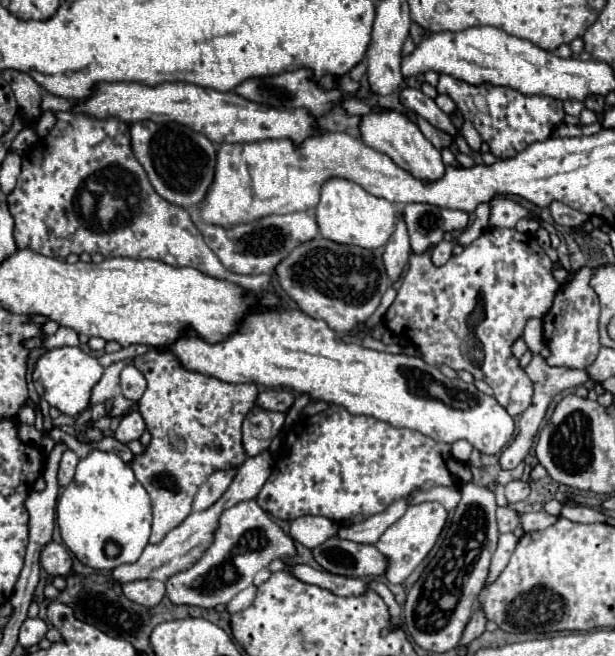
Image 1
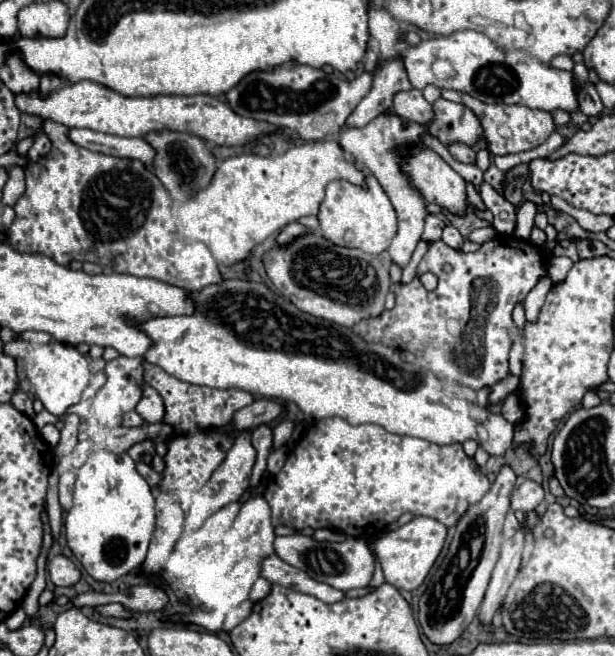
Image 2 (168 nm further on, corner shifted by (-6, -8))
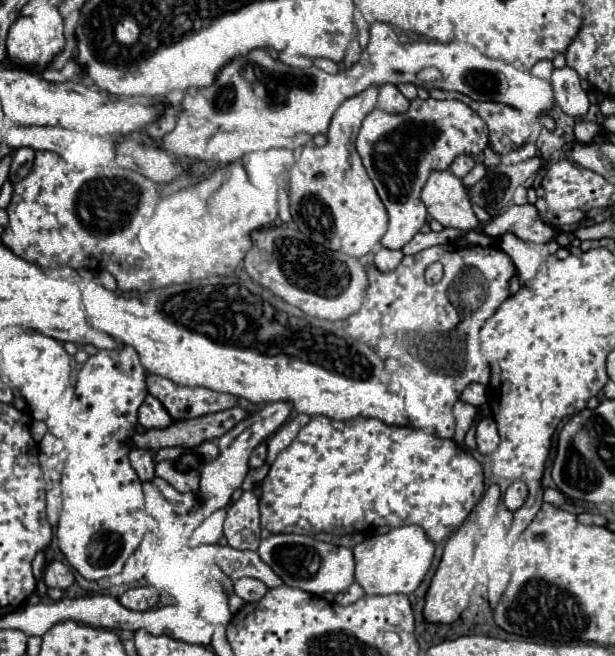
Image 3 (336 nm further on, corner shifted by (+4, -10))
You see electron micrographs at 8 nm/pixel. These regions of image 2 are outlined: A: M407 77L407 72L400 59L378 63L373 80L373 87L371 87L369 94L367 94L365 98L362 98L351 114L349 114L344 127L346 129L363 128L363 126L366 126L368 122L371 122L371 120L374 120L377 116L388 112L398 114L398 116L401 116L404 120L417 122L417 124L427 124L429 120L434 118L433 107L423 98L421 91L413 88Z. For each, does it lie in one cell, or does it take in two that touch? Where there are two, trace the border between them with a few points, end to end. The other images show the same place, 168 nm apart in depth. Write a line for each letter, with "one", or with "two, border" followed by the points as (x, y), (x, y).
A: two, border (413, 88), (400, 90), (392, 98), (392, 111)

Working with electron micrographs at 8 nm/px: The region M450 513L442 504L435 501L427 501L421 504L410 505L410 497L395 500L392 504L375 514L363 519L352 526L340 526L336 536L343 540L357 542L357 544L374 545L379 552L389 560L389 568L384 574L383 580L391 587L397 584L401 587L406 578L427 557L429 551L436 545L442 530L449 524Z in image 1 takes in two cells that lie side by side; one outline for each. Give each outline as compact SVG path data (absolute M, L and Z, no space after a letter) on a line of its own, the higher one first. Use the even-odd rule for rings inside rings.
M410 497L395 500L380 514L370 516L352 526L340 526L336 536L343 540L357 542L357 544L375 545L383 532L404 516L409 506Z
M427 501L410 505L404 516L389 526L374 545L389 560L389 568L387 568L383 580L387 581L391 587L394 587L394 584L401 587L405 579L421 564L430 553L429 551L436 545L439 534L449 524L449 518L450 513L439 502Z

